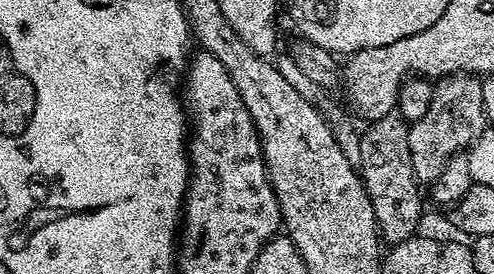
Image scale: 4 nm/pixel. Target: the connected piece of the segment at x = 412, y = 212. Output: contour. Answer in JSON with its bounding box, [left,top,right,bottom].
[358,115,424,246]

